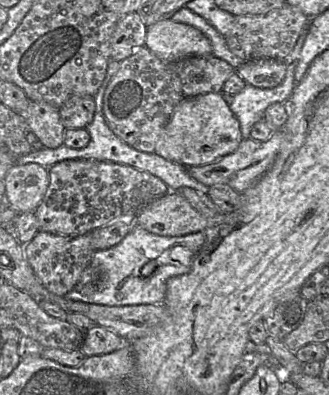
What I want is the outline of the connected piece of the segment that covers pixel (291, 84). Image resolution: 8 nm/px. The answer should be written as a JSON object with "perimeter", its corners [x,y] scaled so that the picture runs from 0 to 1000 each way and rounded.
{"perimeter":[[[927,68],[881,137],[860,149],[869,162],[869,190],[857,208],[830,223],[787,223],[748,213],[696,266],[699,278],[720,299],[739,349],[760,344],[769,314],[796,304],[802,281],[827,261],[863,261],[888,238],[900,218],[894,177],[912,144],[915,122],[933,91]]]}

